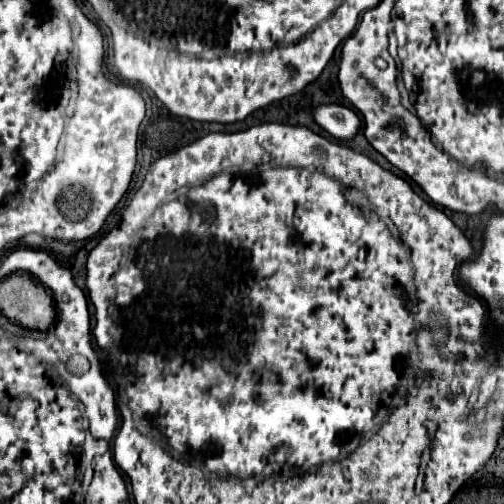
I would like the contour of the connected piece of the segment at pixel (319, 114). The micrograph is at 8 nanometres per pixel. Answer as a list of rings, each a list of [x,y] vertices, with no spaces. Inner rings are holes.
[[[339,104],[317,106],[313,118],[325,132],[329,132],[337,140],[353,138],[359,130],[359,124],[361,124],[359,116],[351,108],[339,106]]]

